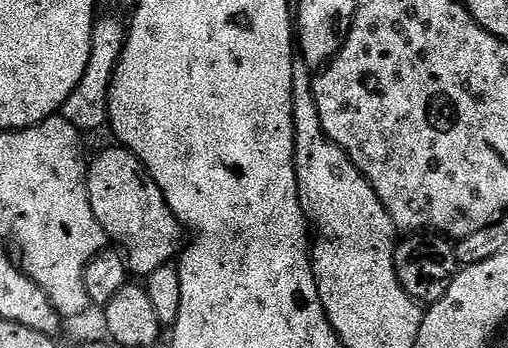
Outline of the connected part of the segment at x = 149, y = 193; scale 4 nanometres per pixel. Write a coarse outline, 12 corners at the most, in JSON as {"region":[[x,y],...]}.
{"region":[[121,145],[86,172],[92,213],[139,277],[174,263],[184,228]]}

